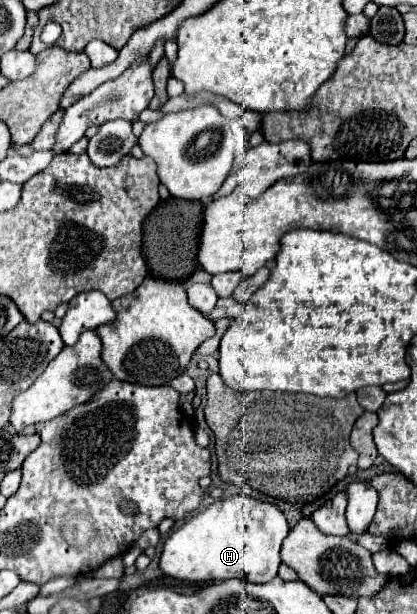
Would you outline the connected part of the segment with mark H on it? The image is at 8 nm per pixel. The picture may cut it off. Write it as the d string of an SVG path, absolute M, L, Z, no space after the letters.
M244 494L216 500L170 534L160 556L160 568L164 574L188 582L220 582L238 578L264 584L278 572L280 544L288 530L286 516L274 502L256 500Z

